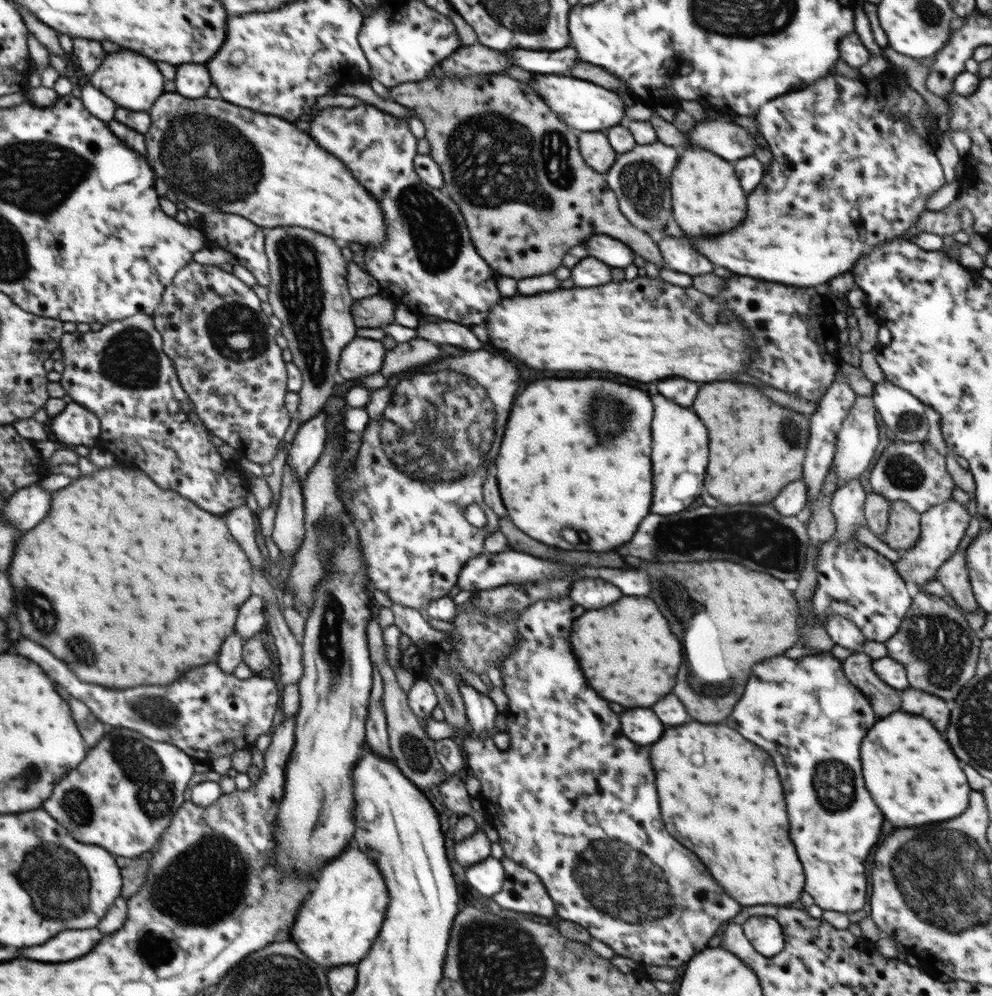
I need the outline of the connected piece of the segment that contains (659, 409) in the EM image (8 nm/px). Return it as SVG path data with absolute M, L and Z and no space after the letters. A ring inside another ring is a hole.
M652 396L653 418L651 424L651 462L653 470L653 497L650 513L662 516L685 511L704 486L708 464L708 432L700 418L664 396Z

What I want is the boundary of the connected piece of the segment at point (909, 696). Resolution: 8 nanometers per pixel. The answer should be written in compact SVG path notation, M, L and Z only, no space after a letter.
M908 686L901 691L901 704L904 712L910 714L920 714L924 718L928 718L940 732L948 728L948 720L950 720L951 704L944 704L940 697L932 696L930 693L920 692Z

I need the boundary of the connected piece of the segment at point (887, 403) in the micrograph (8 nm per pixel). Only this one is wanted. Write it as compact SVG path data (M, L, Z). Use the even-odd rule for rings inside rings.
M884 379L874 383L872 400L893 440L920 442L928 434L924 404L913 394Z

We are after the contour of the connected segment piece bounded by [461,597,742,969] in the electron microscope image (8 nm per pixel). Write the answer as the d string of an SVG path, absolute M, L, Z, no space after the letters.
M548 597L548 599L534 602L530 607L522 610L518 618L515 618L520 638L516 638L514 650L500 662L499 667L503 679L503 691L509 698L507 711L503 712L506 716L505 732L510 736L512 744L508 750L502 751L495 746L492 739L482 741L482 739L465 736L464 743L461 745L467 757L465 772L478 779L482 785L479 798L484 807L486 822L497 830L499 843L504 850L503 856L531 870L541 879L548 895L554 901L559 919L568 919L583 926L588 929L592 938L604 942L613 948L616 954L631 958L639 965L652 964L681 969L680 964L687 963L693 957L692 954L695 955L708 947L708 940L719 932L718 928L724 922L730 922L742 910L742 906L724 892L724 888L712 878L708 868L698 860L694 852L684 848L664 830L664 824L660 818L658 794L654 786L654 772L648 760L648 746L636 746L626 736L622 736L618 714L614 714L608 702L602 700L586 684L586 678L572 654L572 646L568 642L570 624L580 614L584 614L584 608L578 606L576 602L568 598Z

